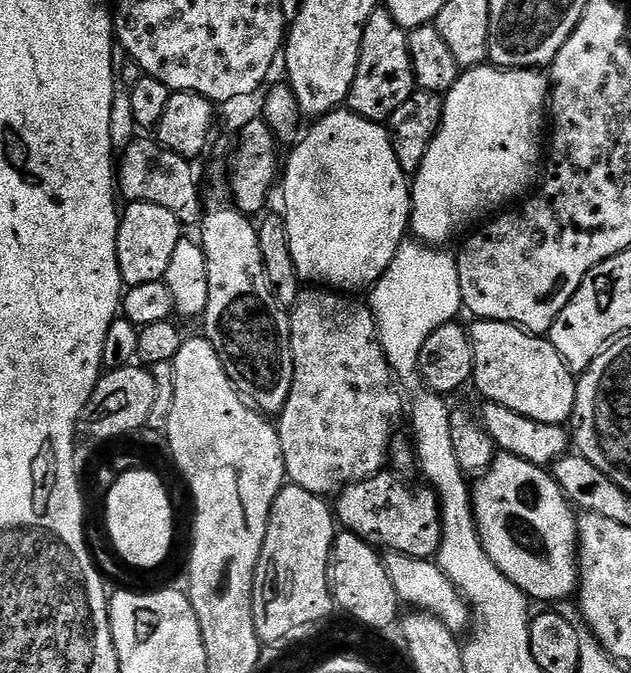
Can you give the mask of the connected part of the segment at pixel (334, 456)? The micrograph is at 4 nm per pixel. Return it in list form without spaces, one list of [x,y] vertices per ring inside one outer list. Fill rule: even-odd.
[[[312,286],[307,290],[301,291],[300,297],[296,299],[295,304],[290,309],[290,319],[292,321],[290,326],[290,346],[292,347],[292,357],[294,358],[294,382],[290,386],[290,398],[286,398],[286,406],[278,414],[278,431],[282,442],[282,458],[284,459],[284,471],[287,479],[293,484],[302,486],[302,490],[310,490],[315,496],[327,497],[329,494],[339,492],[345,484],[353,484],[385,471],[386,465],[390,460],[390,445],[394,439],[392,427],[395,426],[400,412],[402,416],[406,408],[405,401],[400,401],[401,393],[394,387],[392,367],[389,366],[386,354],[382,350],[378,326],[371,307],[367,303],[359,304],[356,300],[359,299],[353,298],[348,294]]]

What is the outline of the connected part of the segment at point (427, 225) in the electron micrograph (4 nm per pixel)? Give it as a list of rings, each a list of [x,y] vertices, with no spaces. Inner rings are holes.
[[[481,66],[461,74],[458,82],[444,96],[444,117],[440,128],[410,184],[411,235],[429,246],[444,246],[459,228],[472,223],[475,225],[519,201],[542,176],[542,157],[546,148],[542,140],[540,144],[540,135],[546,132],[546,109],[549,104],[550,80],[543,71]]]

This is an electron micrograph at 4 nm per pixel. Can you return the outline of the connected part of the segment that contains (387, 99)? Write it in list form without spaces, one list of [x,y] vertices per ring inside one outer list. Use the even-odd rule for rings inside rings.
[[[381,6],[370,14],[362,34],[362,46],[358,58],[358,74],[354,74],[354,86],[350,86],[346,104],[354,114],[375,124],[387,125],[394,110],[418,91],[414,78],[414,66],[410,62],[410,46],[405,28],[398,26],[388,9]]]

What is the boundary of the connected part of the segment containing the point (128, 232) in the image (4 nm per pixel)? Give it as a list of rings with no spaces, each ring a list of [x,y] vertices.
[[[131,202],[120,213],[118,238],[118,270],[128,288],[142,286],[146,282],[158,282],[164,279],[170,266],[174,249],[182,239],[182,225],[178,218],[166,206],[154,206],[150,202]]]

